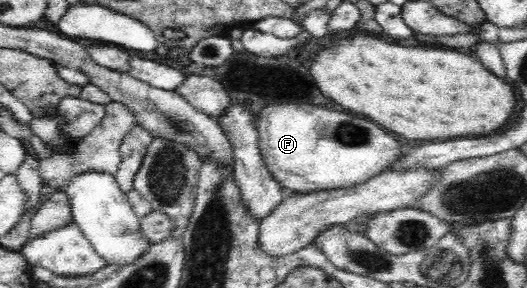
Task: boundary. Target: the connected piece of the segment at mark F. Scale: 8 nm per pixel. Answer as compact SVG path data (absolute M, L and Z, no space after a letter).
M312 104L266 106L256 118L256 127L265 165L284 193L356 186L389 168L406 152L394 134L376 123Z

